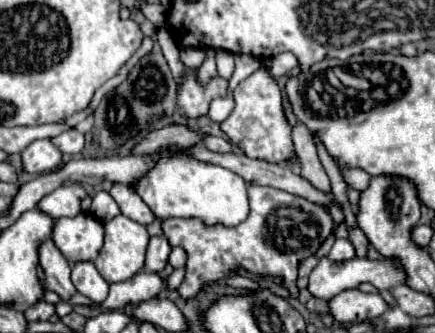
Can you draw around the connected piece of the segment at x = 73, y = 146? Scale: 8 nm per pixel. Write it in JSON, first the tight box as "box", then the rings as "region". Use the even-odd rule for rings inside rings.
{"box":[52,129,84,155],"region":[[[76,129],[66,131],[66,133],[58,135],[58,137],[54,137],[52,141],[54,141],[54,143],[62,149],[62,153],[66,153],[66,155],[76,155],[76,153],[80,153],[82,147],[84,147],[84,135],[82,135],[80,131],[76,131]]]}

